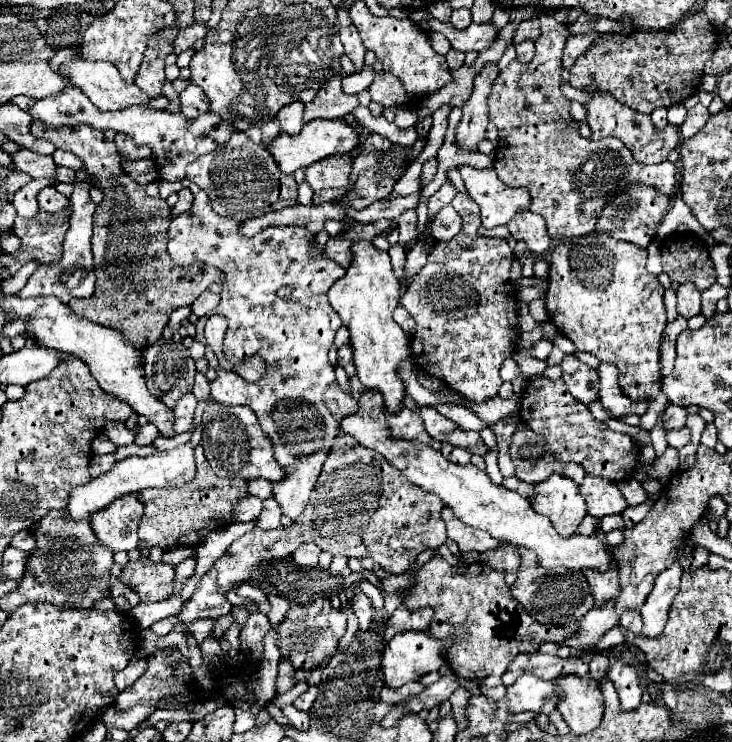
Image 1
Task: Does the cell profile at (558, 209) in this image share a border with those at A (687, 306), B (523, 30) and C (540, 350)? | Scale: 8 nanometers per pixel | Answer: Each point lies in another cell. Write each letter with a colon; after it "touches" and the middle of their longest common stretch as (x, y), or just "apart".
A: apart
B: touches (540, 31)
C: apart

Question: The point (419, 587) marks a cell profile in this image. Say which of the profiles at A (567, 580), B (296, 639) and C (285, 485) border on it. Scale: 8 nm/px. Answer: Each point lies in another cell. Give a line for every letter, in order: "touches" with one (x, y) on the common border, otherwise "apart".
A: touches (532, 614)
B: apart
C: apart

